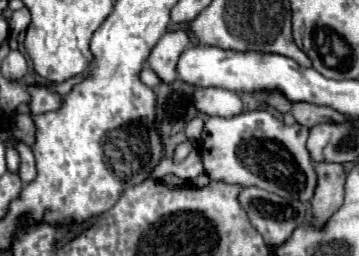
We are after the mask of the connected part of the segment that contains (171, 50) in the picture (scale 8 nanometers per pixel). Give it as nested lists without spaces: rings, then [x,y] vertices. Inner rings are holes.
[[[178,28],[178,30],[170,30],[164,34],[164,38],[160,40],[160,44],[156,44],[156,48],[150,52],[148,56],[148,64],[150,68],[164,80],[164,82],[172,82],[176,80],[176,62],[180,58],[180,54],[190,46],[190,36],[186,30]]]

